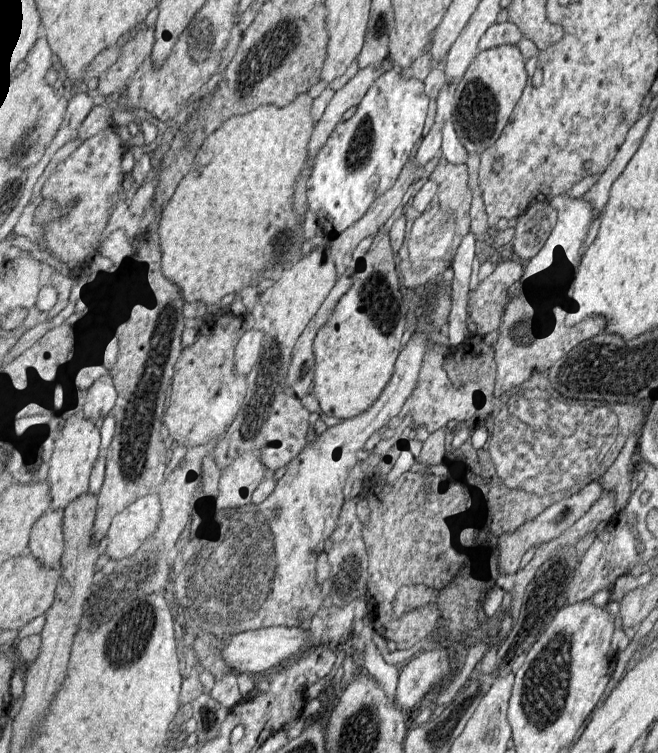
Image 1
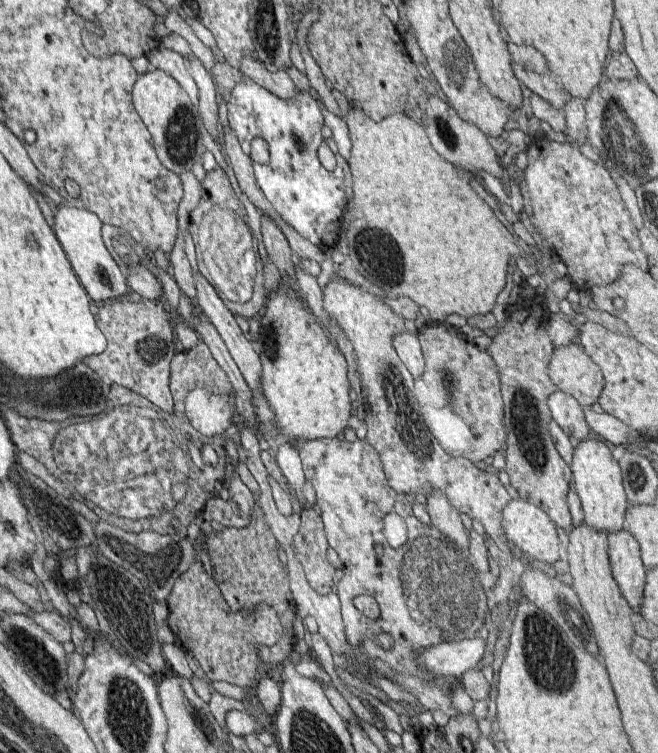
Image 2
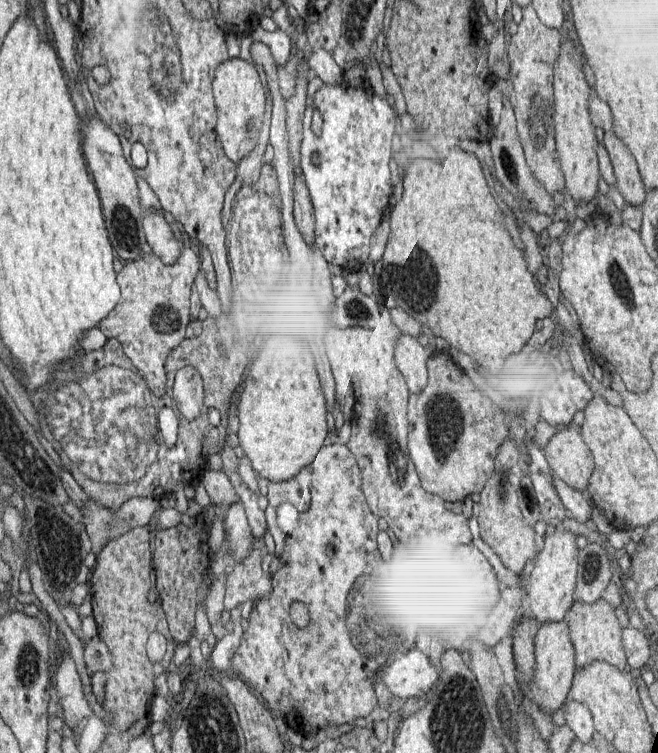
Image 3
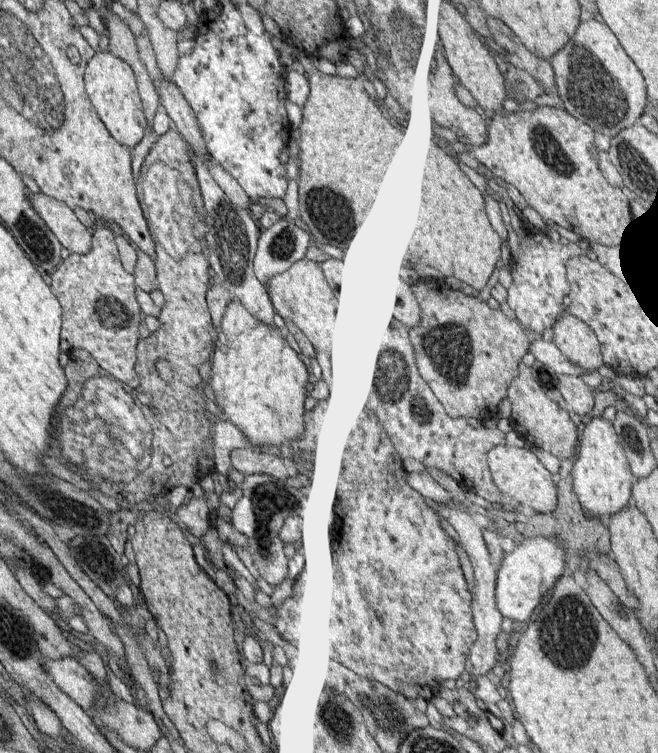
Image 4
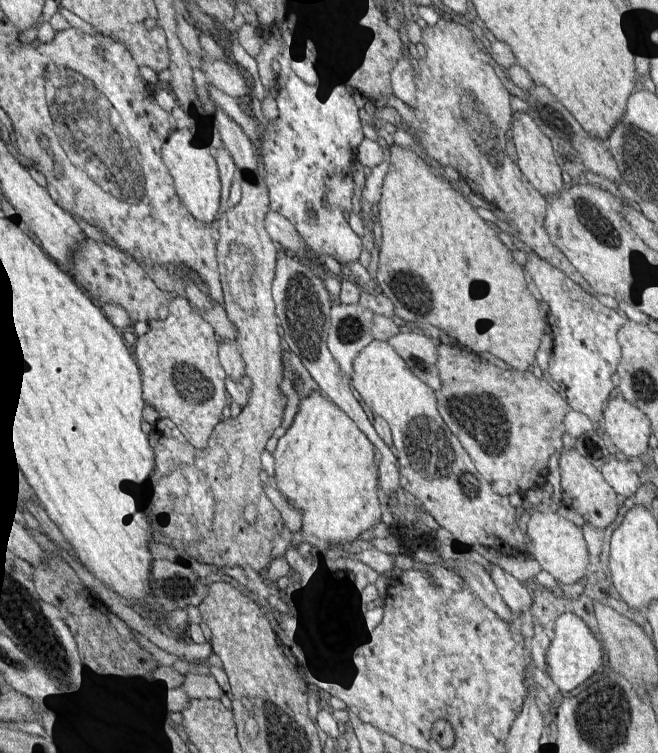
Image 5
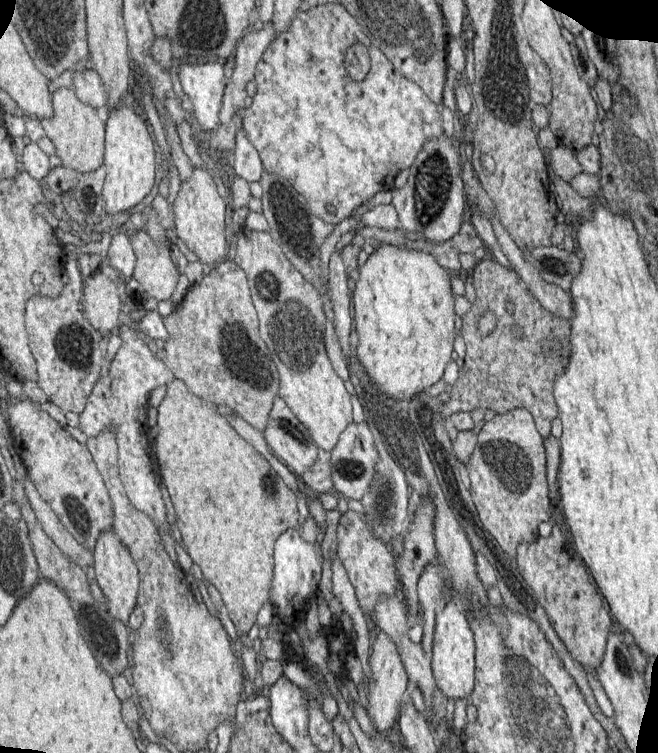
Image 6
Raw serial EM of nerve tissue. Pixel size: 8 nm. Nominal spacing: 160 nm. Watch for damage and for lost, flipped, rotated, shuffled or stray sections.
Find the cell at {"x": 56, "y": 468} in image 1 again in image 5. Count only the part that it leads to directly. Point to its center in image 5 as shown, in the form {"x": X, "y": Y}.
{"x": 638, "y": 567}

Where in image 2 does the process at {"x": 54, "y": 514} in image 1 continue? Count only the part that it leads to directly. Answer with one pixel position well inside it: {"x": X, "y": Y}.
{"x": 625, "y": 557}

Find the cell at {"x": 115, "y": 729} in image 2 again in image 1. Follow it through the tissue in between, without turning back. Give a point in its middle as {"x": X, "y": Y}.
{"x": 564, "y": 672}

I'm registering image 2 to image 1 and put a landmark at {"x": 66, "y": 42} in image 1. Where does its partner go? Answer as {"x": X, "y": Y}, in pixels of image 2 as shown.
{"x": 594, "y": 52}

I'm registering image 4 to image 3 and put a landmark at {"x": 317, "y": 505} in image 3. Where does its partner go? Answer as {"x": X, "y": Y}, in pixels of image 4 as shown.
{"x": 355, "y": 468}

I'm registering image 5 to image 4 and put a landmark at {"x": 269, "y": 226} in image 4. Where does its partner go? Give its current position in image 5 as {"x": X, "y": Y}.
{"x": 351, "y": 301}

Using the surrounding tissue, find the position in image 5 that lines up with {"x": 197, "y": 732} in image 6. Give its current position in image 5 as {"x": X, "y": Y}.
{"x": 417, "y": 40}

